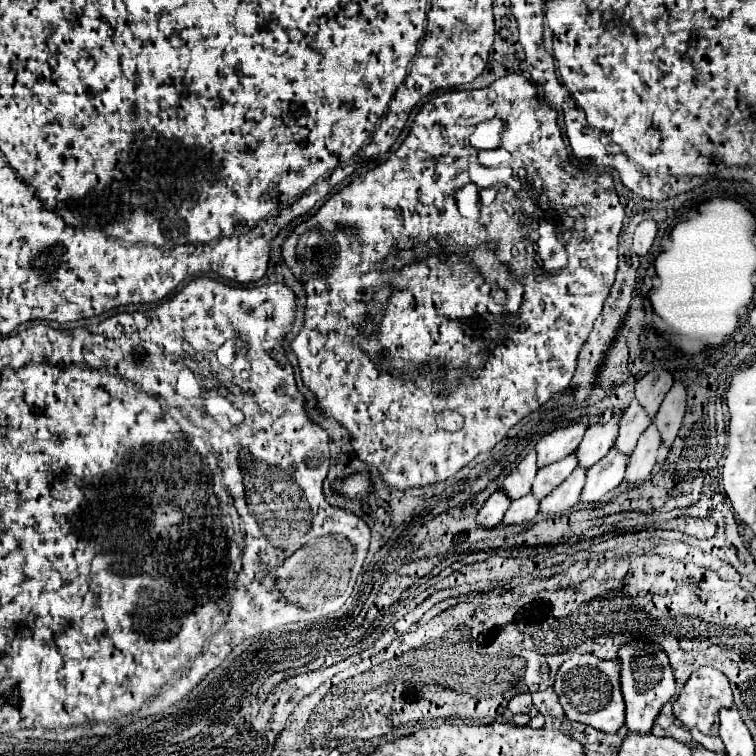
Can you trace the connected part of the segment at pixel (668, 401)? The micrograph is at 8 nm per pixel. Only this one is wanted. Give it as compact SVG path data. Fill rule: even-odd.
M675 382L655 416L655 426L663 436L663 444L671 446L673 440L677 438L677 432L681 428L681 420L685 414L685 406L687 406L687 390L681 382Z

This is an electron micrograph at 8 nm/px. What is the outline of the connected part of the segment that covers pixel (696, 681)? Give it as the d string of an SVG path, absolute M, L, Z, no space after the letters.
M703 666L697 672L693 672L689 682L683 686L679 698L673 704L673 714L683 726L697 728L703 734L713 736L719 732L719 708L723 708L723 706L733 706L733 694L731 694L729 680L723 672L719 672L711 666Z

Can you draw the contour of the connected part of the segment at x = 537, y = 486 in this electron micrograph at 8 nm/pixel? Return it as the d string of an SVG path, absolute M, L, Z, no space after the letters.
M571 452L569 456L565 456L563 460L557 460L553 464L547 464L543 468L539 468L537 478L533 482L533 492L535 496L539 496L539 500L543 500L547 494L551 494L553 488L557 488L573 470L577 468L577 456L575 452Z

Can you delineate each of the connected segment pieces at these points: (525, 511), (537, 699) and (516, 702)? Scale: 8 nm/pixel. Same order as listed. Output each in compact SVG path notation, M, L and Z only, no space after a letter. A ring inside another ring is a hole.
M529 492L527 496L523 496L519 500L513 500L513 504L507 510L507 516L503 518L503 522L505 524L525 526L527 522L533 522L533 518L537 516L537 512L539 512L539 502L535 500L533 492Z
M547 688L543 692L533 692L533 704L541 714L549 716L563 716L563 708L559 704L559 696L553 688Z
M517 694L509 700L507 708L511 710L511 714L527 714L531 708L531 694Z

